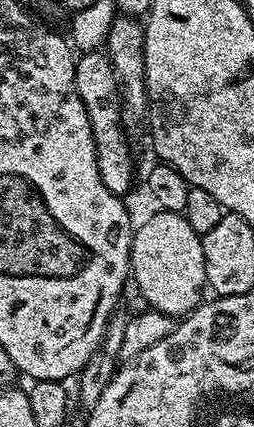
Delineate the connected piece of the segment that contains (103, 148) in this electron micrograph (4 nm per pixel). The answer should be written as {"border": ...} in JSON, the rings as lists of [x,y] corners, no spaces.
{"border":[[[83,52],[78,55],[75,64],[75,87],[85,104],[85,112],[89,116],[89,124],[93,128],[93,140],[97,148],[97,168],[101,172],[101,184],[109,188],[109,192],[120,196],[127,196],[131,185],[135,182],[135,158],[131,155],[131,146],[127,143],[125,127],[125,115],[121,109],[121,91],[119,80],[115,77],[115,70],[111,67],[110,60],[103,52]]]}

